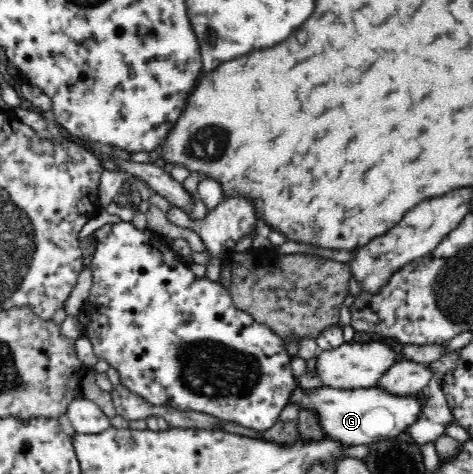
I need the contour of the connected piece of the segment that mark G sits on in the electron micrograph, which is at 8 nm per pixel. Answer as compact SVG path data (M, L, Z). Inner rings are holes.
M296 385L296 389L292 391L292 395L288 399L288 404L290 403L295 403L296 405L299 403L302 410L312 410L314 414L318 415L319 423L322 430L324 430L324 434L328 434L332 440L342 442L344 447L355 445L368 446L370 443L380 441L380 439L392 439L392 437L402 434L404 430L408 430L408 427L418 420L418 413L425 406L424 400L418 398L417 394L396 396L396 394L380 390L376 386L366 389L338 389L323 386L316 390L303 392Z

